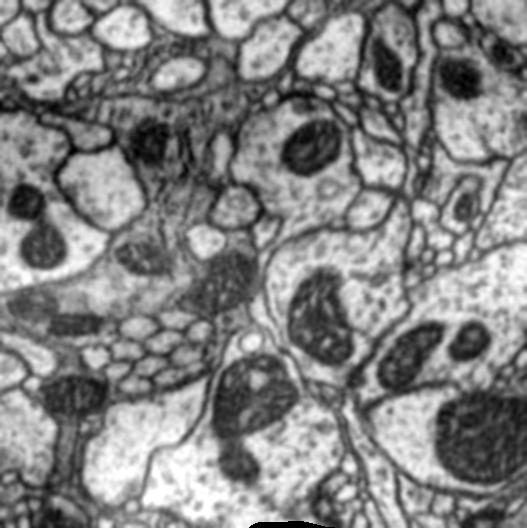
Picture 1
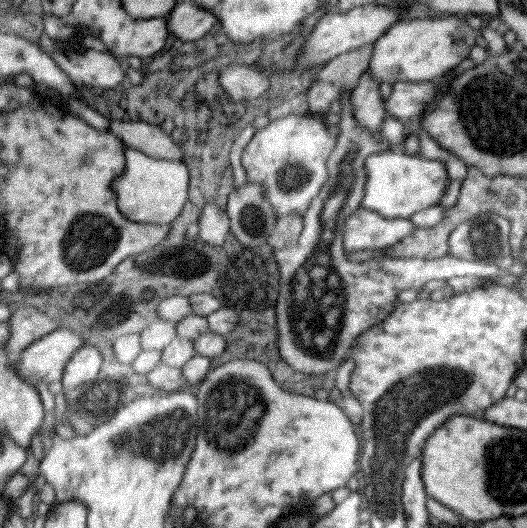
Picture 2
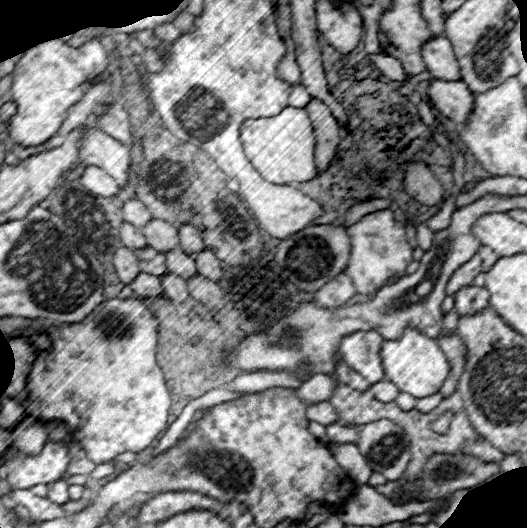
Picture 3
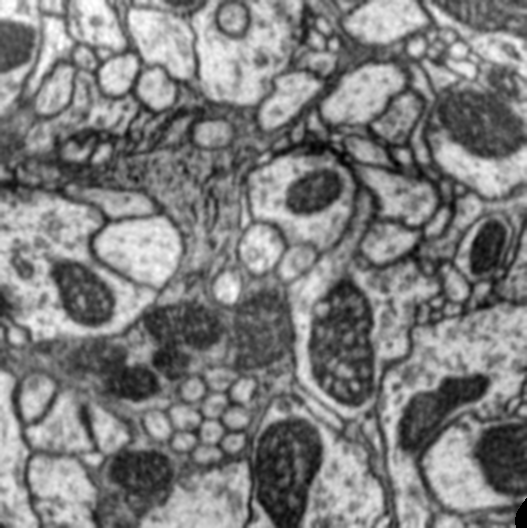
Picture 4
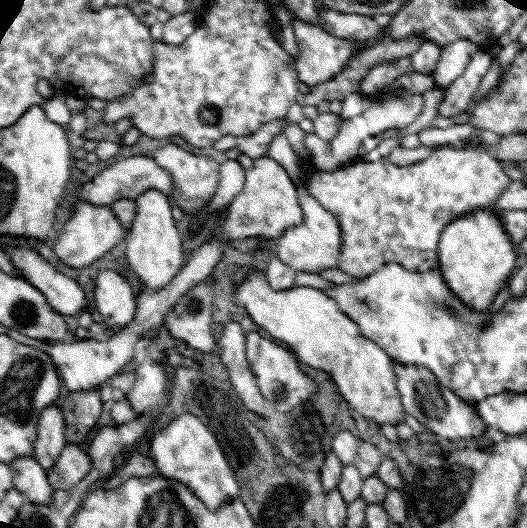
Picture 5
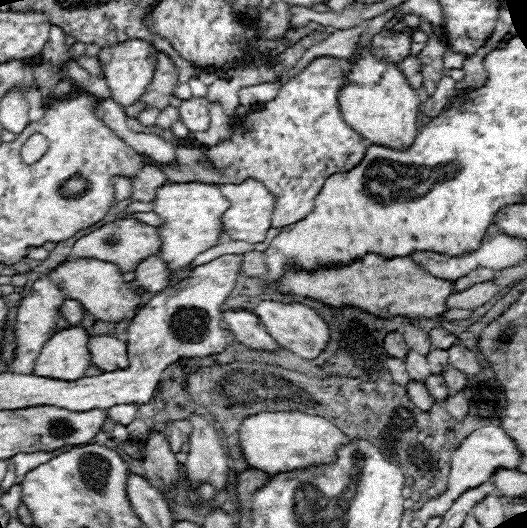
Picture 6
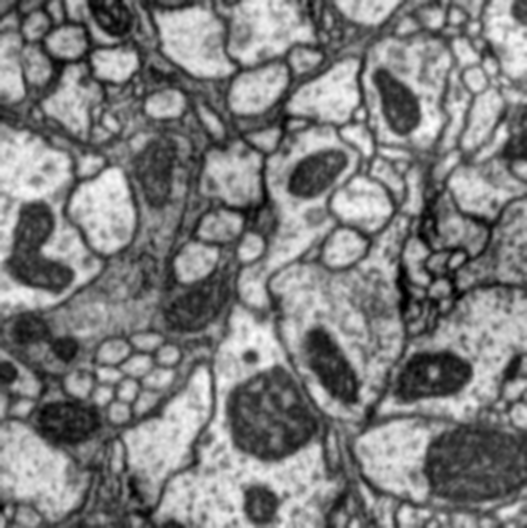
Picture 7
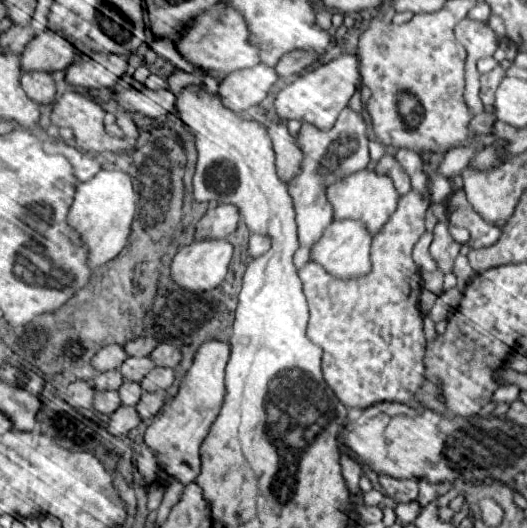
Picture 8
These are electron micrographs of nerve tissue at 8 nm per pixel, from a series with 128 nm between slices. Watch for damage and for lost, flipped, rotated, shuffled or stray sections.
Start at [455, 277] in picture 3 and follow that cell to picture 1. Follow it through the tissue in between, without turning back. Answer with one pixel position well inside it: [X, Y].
[377, 124]

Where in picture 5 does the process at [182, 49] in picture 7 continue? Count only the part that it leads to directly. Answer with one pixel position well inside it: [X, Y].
[93, 231]

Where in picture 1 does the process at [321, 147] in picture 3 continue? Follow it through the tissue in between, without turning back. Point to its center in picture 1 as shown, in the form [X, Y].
[88, 137]

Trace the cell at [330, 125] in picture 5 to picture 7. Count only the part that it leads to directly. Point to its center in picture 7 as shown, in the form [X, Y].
[438, 265]

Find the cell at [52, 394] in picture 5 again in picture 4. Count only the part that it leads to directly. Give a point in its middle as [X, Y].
[90, 20]

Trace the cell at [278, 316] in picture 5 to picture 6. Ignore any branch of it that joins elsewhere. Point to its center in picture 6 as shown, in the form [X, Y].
[399, 286]

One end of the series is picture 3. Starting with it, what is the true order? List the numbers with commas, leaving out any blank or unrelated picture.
3, 2, 4, 1, 7, 8, 6, 5

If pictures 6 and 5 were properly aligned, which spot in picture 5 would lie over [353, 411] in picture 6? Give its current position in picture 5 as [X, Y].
[263, 457]

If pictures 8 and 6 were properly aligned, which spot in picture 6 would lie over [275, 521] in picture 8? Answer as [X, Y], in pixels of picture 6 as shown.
[489, 160]

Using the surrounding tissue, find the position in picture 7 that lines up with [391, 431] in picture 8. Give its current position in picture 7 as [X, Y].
[370, 445]

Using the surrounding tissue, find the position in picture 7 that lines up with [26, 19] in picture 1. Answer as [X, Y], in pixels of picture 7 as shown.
[46, 38]

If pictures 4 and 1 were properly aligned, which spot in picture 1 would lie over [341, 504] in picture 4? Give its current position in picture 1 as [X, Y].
[302, 441]

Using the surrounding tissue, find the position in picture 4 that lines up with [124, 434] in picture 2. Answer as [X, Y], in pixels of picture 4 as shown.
[186, 503]

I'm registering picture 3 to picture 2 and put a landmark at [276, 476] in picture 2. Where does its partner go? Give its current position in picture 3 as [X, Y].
[77, 403]

